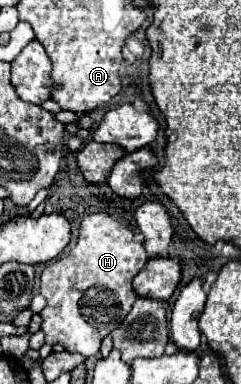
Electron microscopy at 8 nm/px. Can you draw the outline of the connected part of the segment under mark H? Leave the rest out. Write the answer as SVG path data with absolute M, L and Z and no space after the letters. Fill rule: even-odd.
M107 213L85 215L75 247L41 273L41 295L47 299L47 307L41 311L45 341L49 345L61 343L69 353L97 355L103 337L119 327L137 301L131 281L147 259L143 243L135 239L129 227Z

